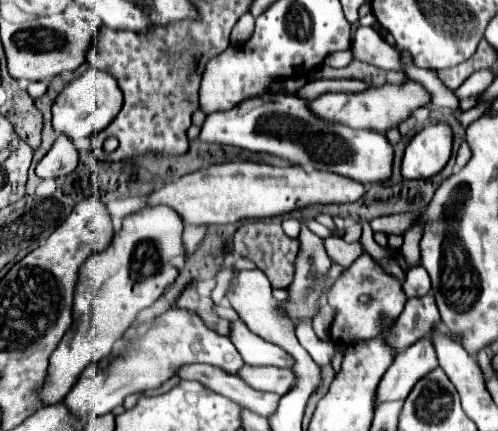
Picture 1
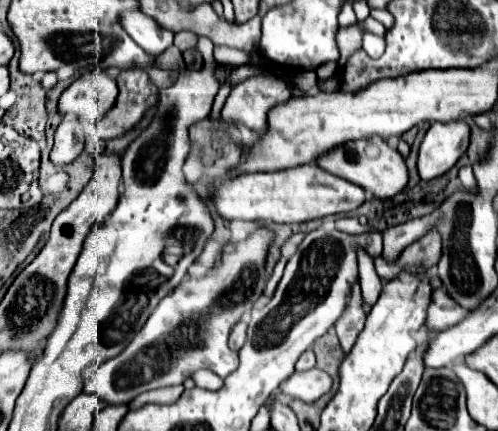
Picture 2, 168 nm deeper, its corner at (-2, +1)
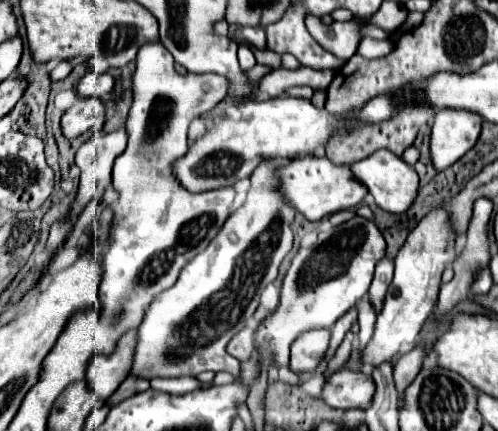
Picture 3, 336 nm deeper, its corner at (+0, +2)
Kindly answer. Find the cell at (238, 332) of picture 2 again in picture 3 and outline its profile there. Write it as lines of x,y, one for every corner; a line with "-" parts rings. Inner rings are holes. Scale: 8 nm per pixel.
252,328
240,330
230,342
228,342
228,354
232,354
238,360
248,360
252,356

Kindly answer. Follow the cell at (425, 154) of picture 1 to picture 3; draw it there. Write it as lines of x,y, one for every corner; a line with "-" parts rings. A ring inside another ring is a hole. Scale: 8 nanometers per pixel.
440,110
432,124
430,158
436,172
460,160
478,140
482,118
458,110

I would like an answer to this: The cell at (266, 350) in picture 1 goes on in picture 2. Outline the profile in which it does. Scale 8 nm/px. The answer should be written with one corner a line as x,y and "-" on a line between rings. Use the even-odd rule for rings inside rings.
308,349
308,351
304,351
304,353
300,355
300,359
296,361
296,371
306,371
306,369
312,369
314,365
316,365
316,355
314,355
312,349

